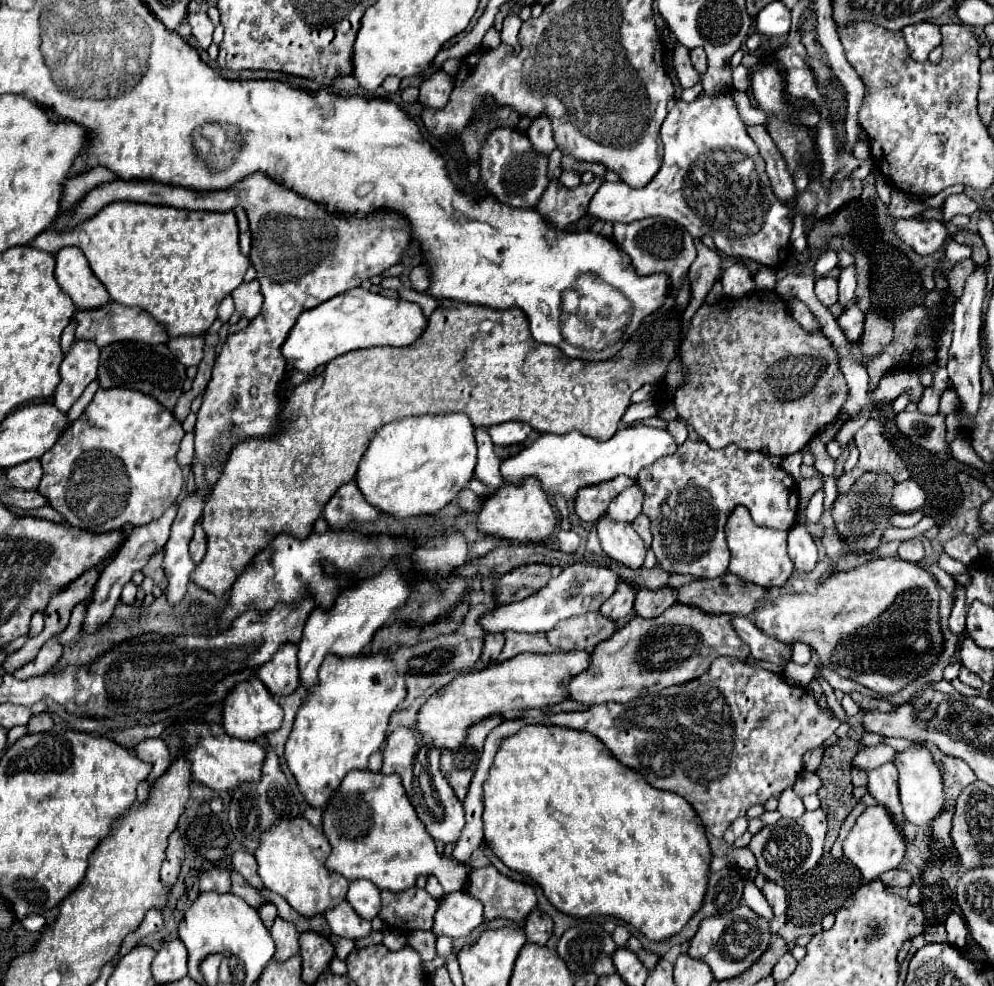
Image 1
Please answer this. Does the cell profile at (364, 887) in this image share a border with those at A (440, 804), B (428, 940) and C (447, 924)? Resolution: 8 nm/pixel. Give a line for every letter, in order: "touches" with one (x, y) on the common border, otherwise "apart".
A: apart
B: apart
C: apart

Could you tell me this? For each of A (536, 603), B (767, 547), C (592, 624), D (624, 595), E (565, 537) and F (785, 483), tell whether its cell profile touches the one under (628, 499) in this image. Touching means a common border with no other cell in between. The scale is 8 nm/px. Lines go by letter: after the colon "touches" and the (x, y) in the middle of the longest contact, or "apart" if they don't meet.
A: apart
B: apart
C: apart
D: apart
E: apart
F: touches (644, 495)

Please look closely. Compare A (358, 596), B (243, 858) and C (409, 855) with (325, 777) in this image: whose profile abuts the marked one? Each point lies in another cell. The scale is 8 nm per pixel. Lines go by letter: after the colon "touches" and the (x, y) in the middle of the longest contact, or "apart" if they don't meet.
A: touches (322, 664)
B: apart
C: touches (340, 784)

